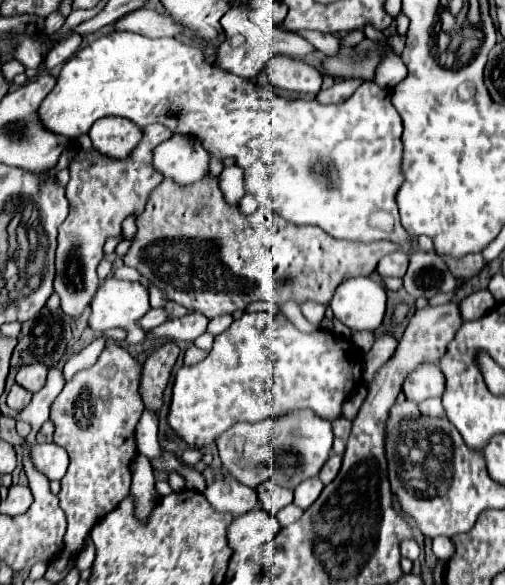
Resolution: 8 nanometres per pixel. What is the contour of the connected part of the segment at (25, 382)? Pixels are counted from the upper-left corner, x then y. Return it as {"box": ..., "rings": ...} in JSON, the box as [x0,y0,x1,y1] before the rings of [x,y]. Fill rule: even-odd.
{"box":[17,364,47,392],"rings":[[[29,364],[17,372],[17,384],[29,392],[39,392],[47,380],[45,364]]]}

